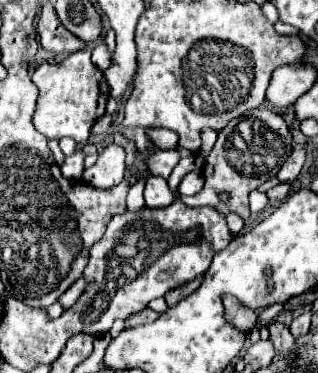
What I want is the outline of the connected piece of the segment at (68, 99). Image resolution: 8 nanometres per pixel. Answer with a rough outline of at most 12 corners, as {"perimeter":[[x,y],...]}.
{"perimeter":[[89,50],[33,72],[35,128],[89,140],[105,114]]}

